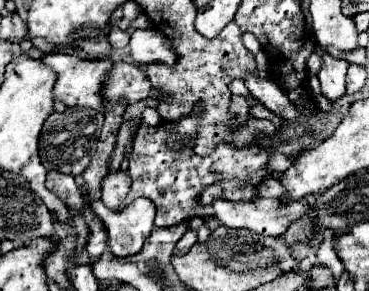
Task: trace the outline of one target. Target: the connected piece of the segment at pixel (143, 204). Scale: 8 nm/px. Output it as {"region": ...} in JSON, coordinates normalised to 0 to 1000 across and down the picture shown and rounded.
{"region":[[[374,677],[325,732],[287,718],[266,684],[249,698],[249,725],[282,759],[293,849],[320,883],[369,876],[417,780],[417,698],[396,677]]]}

